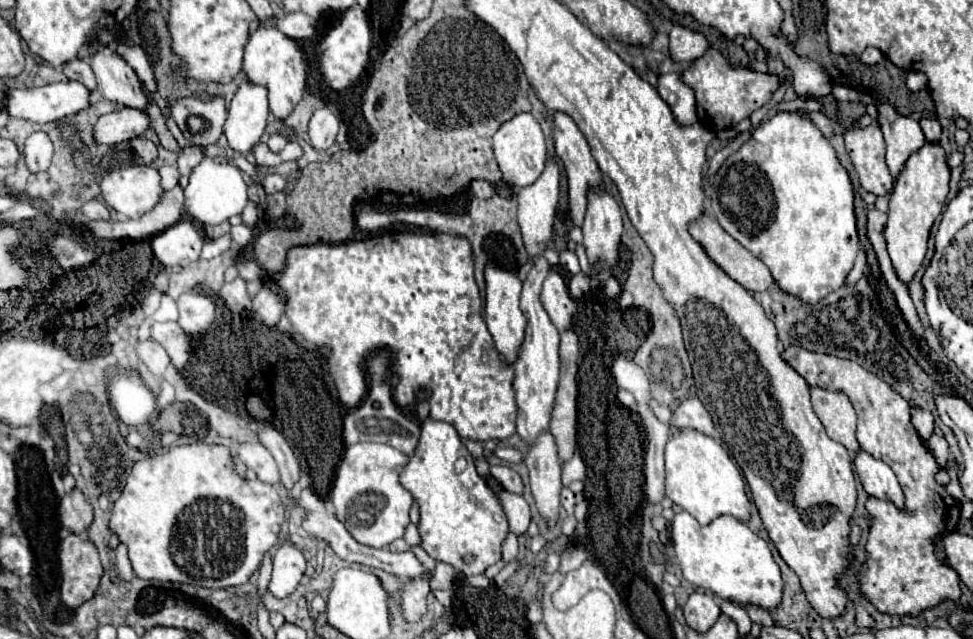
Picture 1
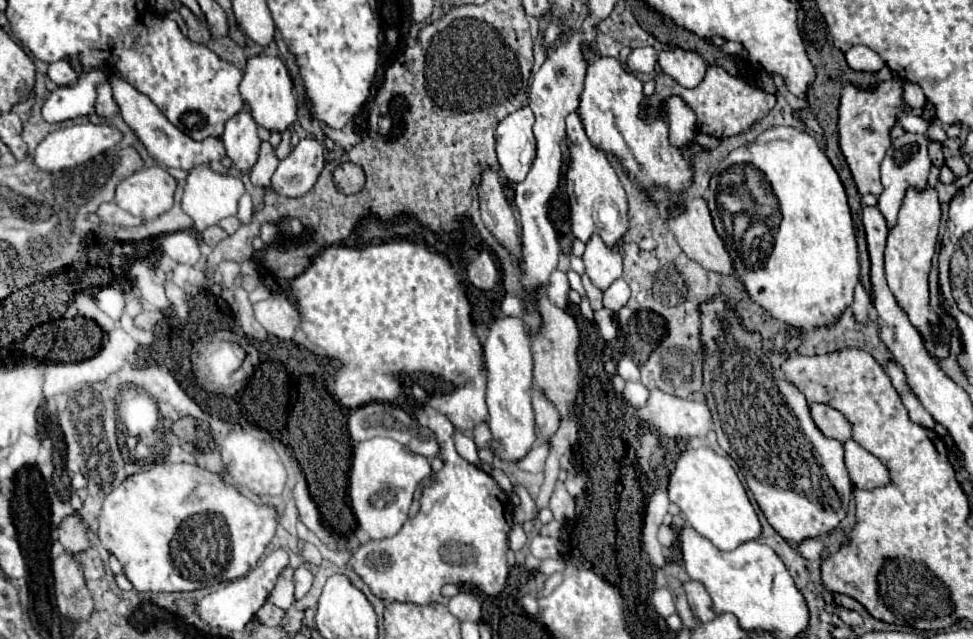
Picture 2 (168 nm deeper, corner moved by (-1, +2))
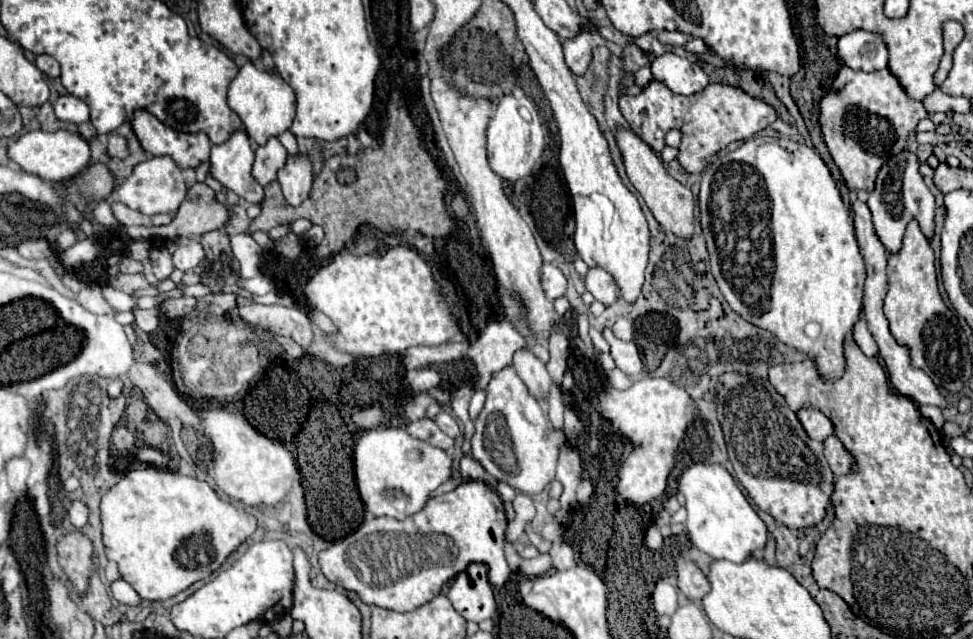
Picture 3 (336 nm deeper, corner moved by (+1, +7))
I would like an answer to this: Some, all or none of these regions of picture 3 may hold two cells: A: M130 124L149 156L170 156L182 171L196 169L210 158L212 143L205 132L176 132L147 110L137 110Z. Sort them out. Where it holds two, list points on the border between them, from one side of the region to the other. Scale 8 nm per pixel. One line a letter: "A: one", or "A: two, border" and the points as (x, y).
A: one

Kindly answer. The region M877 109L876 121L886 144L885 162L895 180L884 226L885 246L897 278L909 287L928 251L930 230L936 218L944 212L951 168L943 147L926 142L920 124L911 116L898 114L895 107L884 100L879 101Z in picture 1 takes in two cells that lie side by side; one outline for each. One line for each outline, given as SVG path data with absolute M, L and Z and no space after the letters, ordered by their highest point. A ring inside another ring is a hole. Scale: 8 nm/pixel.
M880 100L877 104L877 122L886 144L885 162L894 180L899 178L912 154L927 143L920 124L911 116L898 114L891 103Z
M925 143L916 154L910 155L899 178L895 179L893 192L884 226L885 246L896 276L905 286L911 286L912 278L921 269L927 251L930 230L940 214L943 214L949 192L950 170L944 149L940 144Z

